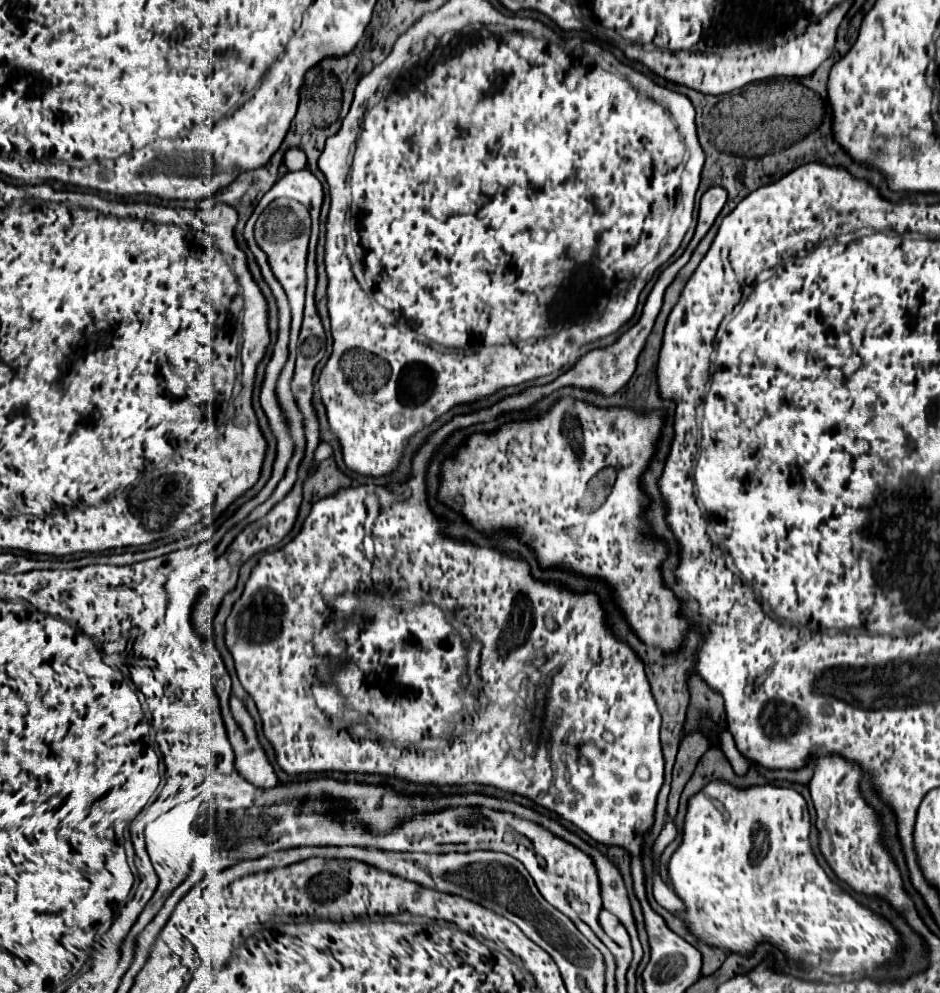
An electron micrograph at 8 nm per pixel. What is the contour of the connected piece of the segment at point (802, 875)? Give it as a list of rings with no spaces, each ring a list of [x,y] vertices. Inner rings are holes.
[[[709,782],[699,794],[695,794],[689,800],[689,810],[685,816],[685,828],[683,828],[683,842],[681,846],[675,850],[675,854],[671,856],[669,862],[669,876],[673,882],[673,890],[677,892],[677,896],[685,902],[687,912],[679,914],[679,918],[685,920],[685,924],[689,926],[689,930],[703,940],[709,946],[721,946],[729,952],[741,952],[745,956],[749,956],[755,946],[763,940],[769,940],[773,946],[777,946],[779,950],[783,950],[787,954],[787,958],[791,962],[801,964],[803,968],[819,968],[823,972],[829,972],[833,976],[843,976],[843,974],[855,974],[859,970],[873,970],[879,964],[887,962],[887,960],[895,960],[897,954],[897,946],[899,946],[899,934],[895,932],[895,928],[883,920],[877,918],[869,908],[861,906],[855,898],[851,898],[845,890],[841,890],[837,884],[833,884],[823,868],[817,864],[811,846],[809,846],[809,812],[807,812],[807,804],[803,800],[803,796],[799,796],[795,790],[791,788],[775,788],[775,786],[753,786],[747,790],[737,790],[735,786],[727,784],[727,782]]]

